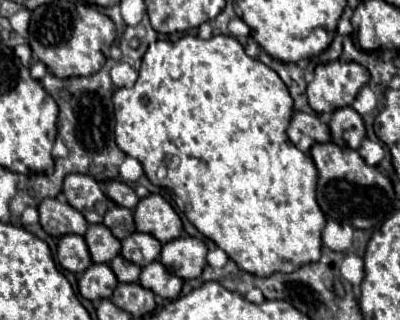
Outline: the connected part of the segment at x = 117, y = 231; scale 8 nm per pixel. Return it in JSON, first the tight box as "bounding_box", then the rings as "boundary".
{"bounding_box":[103,206,135,240],"boundary":[[[113,206],[107,210],[103,224],[111,230],[111,234],[119,240],[127,238],[129,234],[135,232],[135,222],[133,222],[133,212],[129,208]]]}

